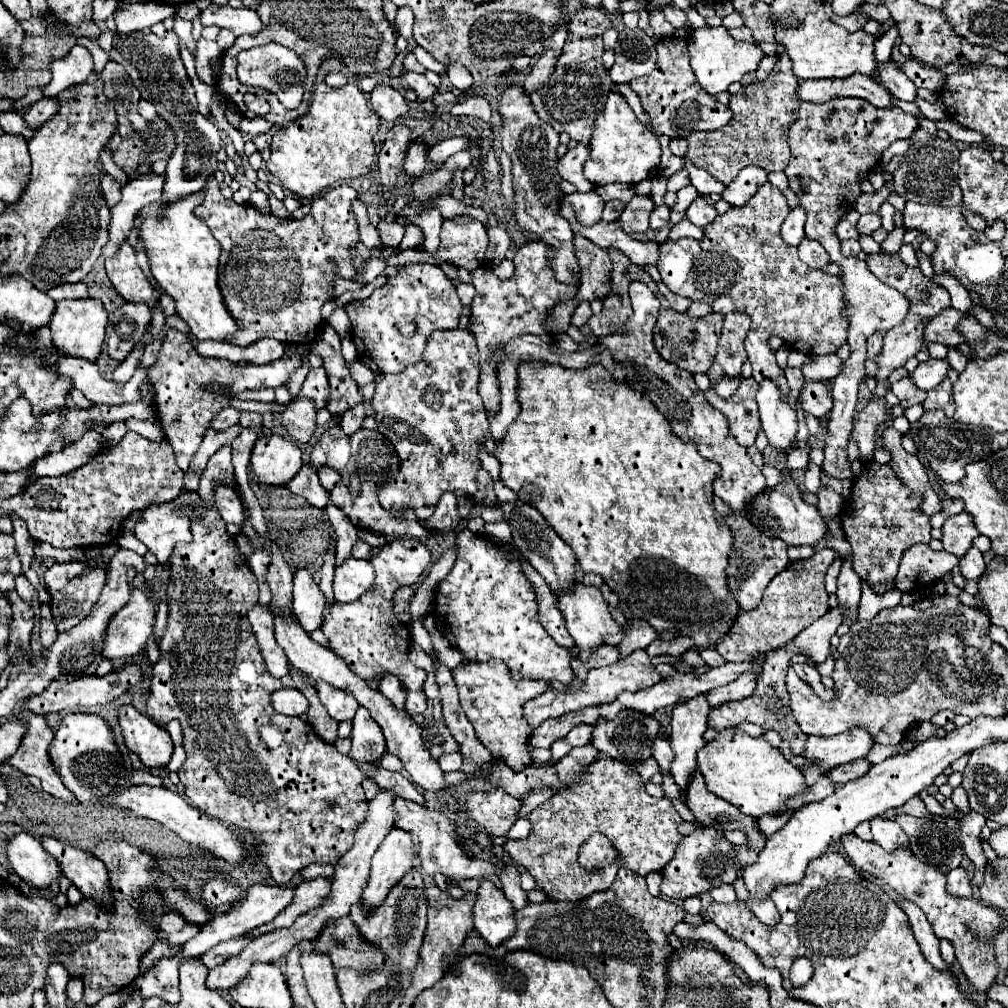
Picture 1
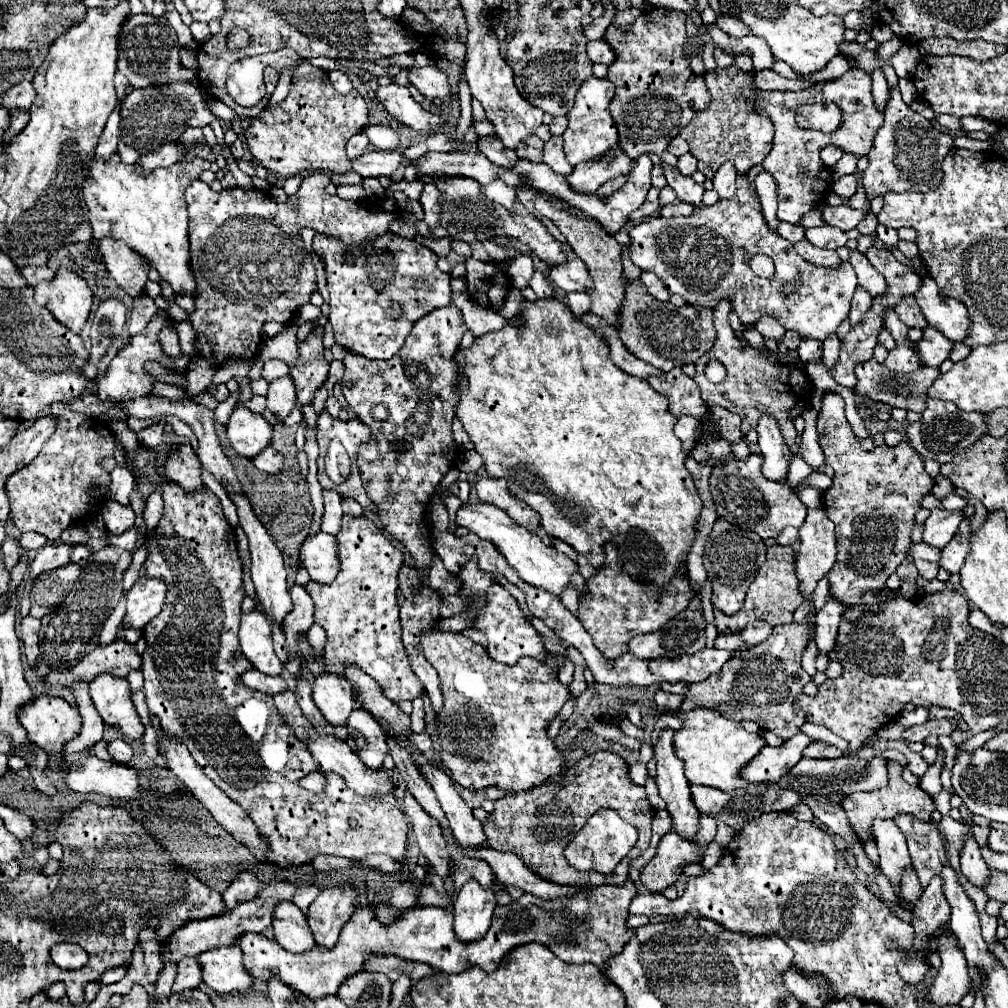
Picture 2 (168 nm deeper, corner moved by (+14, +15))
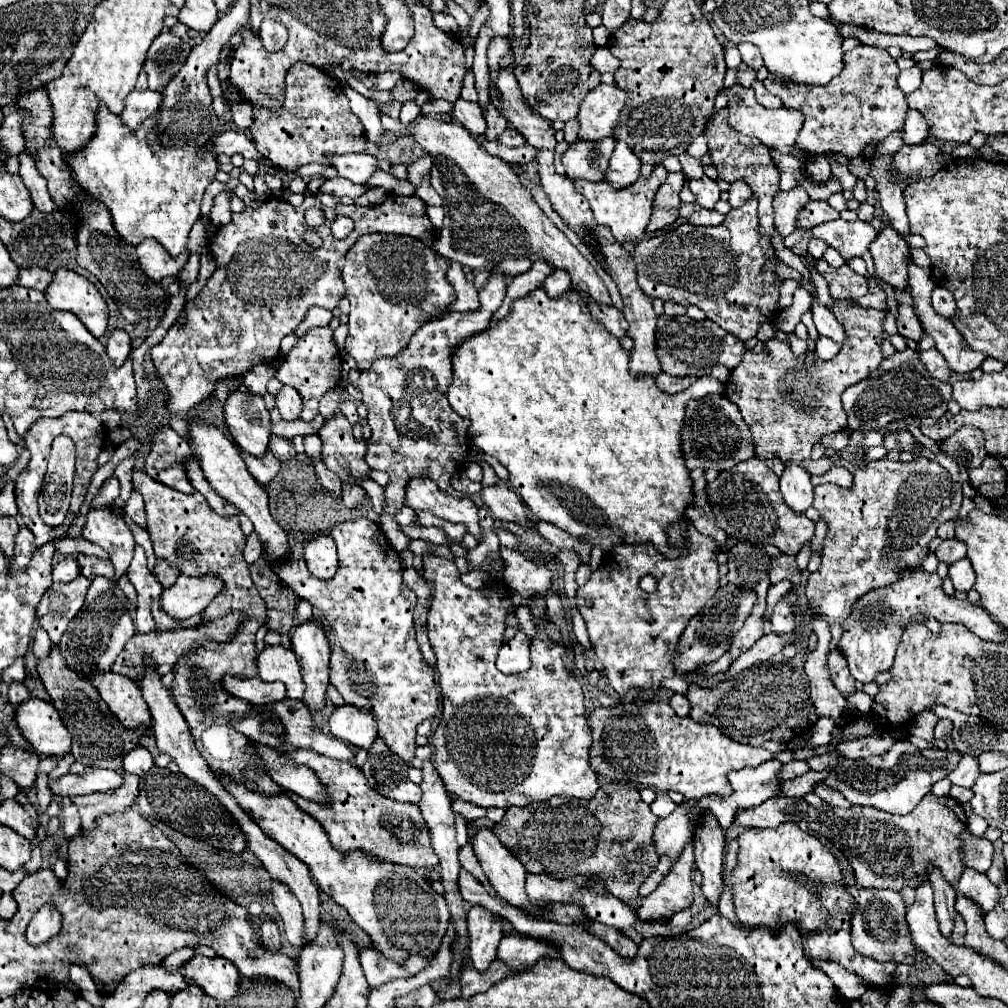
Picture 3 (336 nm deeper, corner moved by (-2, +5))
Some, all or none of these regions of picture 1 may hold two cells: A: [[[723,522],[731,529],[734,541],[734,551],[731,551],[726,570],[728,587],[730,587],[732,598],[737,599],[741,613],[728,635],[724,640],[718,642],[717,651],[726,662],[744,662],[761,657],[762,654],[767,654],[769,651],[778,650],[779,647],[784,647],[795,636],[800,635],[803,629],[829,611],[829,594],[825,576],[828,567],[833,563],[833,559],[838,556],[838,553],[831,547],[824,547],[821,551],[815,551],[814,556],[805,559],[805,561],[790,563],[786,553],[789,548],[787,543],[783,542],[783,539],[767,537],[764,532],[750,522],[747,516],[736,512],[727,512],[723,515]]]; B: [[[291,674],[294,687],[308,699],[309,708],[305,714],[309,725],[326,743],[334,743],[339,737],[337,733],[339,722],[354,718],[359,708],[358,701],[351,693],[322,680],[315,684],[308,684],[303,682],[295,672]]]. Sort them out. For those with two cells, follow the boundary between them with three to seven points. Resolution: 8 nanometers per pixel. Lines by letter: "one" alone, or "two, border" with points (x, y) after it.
A: two, border (790, 563), (765, 587), (760, 602), (753, 609), (741, 611)
B: two, border (315, 684), (315, 691), (322, 706), (338, 722)

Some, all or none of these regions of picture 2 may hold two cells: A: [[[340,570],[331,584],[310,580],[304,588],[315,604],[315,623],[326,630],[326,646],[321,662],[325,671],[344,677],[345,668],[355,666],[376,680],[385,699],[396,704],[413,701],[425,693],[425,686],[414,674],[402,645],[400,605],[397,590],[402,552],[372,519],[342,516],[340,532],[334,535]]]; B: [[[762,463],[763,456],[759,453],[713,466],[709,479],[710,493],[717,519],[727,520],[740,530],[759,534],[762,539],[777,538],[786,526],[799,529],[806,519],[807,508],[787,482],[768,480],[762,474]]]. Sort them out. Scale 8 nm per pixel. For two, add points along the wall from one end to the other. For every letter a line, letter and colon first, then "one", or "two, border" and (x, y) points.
A: one
B: one

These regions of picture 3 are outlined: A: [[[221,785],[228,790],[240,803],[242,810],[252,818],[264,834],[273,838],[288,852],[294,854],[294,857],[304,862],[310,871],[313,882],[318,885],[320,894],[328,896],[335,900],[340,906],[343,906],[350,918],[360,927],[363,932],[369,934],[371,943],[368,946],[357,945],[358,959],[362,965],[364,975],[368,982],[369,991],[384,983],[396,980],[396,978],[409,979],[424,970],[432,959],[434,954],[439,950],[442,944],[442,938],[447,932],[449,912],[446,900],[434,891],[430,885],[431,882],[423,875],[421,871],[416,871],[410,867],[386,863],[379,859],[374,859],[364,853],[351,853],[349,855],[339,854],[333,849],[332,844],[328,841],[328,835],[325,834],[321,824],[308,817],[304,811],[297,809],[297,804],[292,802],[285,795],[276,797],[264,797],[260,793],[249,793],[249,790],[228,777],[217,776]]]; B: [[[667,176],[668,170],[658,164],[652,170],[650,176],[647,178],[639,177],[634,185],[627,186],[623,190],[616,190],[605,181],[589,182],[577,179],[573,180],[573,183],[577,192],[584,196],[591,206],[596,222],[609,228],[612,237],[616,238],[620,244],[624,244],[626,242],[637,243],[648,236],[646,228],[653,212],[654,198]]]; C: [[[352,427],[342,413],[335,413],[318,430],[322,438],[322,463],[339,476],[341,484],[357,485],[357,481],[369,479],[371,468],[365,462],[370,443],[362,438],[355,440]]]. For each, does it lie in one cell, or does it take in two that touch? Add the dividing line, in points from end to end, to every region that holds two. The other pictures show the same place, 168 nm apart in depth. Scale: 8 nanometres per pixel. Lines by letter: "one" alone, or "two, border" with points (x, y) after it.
A: two, border (371, 943), (387, 957), (395, 961), (401, 961), (412, 954), (422, 956), (433, 955)
B: one
C: one

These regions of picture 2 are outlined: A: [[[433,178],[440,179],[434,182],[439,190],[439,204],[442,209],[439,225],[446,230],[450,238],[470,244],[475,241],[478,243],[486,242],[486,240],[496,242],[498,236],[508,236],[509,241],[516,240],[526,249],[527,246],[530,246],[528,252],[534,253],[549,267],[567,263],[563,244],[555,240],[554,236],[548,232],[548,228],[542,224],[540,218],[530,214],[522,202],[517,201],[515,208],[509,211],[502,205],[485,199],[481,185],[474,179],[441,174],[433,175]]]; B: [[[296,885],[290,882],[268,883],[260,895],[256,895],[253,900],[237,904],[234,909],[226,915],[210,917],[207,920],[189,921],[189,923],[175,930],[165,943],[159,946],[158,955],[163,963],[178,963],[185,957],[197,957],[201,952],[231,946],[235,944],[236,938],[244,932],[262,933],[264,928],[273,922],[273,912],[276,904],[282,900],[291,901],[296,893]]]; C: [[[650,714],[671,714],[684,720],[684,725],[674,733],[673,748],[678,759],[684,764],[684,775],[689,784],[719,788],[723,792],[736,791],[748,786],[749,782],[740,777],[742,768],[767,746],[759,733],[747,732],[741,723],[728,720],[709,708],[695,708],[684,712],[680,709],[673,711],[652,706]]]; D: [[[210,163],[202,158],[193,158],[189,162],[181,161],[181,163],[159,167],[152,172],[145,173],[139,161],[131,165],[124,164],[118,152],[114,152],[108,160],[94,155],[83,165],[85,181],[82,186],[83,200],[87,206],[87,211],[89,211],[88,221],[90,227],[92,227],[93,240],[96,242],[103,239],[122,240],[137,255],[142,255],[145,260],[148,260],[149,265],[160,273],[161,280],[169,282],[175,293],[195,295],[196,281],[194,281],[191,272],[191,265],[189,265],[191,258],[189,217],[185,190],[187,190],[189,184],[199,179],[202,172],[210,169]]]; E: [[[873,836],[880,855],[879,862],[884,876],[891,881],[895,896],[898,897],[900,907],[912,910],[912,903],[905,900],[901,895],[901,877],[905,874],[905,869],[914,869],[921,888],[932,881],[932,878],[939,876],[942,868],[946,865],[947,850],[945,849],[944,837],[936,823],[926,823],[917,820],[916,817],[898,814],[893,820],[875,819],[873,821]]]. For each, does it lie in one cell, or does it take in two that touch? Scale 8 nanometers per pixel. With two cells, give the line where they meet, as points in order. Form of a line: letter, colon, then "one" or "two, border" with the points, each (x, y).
A: one
B: one
C: one
D: one
E: two, border (894, 819), (893, 821), (905, 839), (913, 868)

